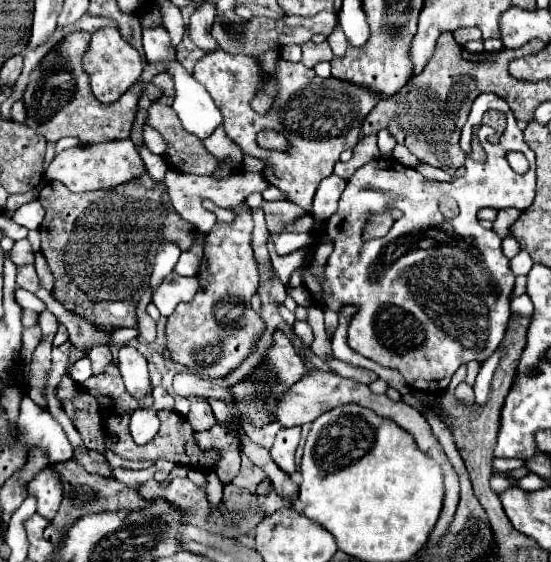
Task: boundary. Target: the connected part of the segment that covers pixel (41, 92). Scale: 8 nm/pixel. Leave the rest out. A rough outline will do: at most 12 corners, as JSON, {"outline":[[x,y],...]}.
{"outline":[[87,32],[33,70],[27,126],[81,146],[129,138],[147,84],[101,104],[81,66]]}

